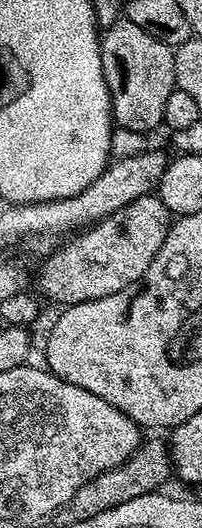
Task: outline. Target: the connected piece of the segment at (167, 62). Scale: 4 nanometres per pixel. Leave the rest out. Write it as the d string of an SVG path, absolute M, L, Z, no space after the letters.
M127 17L120 18L102 31L99 47L103 79L111 93L114 125L146 135L150 135L151 130L160 129L165 116L165 100L169 100L169 92L177 89L172 47L155 39L144 28L131 23Z

